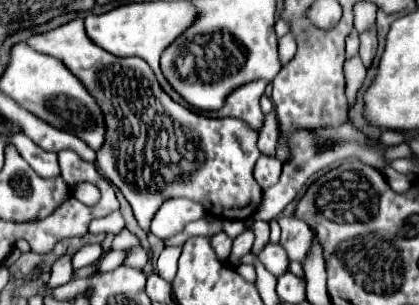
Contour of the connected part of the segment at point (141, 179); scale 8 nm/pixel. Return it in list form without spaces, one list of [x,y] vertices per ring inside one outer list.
[[[81,17],[69,21],[63,27],[31,37],[29,45],[35,51],[63,59],[65,65],[77,73],[91,95],[99,101],[99,107],[107,117],[107,141],[103,149],[97,151],[97,169],[113,185],[117,185],[123,197],[131,203],[135,219],[143,231],[149,231],[149,223],[155,211],[169,197],[187,197],[199,201],[209,215],[219,219],[247,219],[257,211],[261,203],[261,187],[253,179],[253,167],[261,153],[257,149],[257,131],[251,125],[233,117],[205,117],[185,105],[179,105],[161,89],[155,73],[143,59],[115,57],[97,47],[85,33],[85,23]]]

